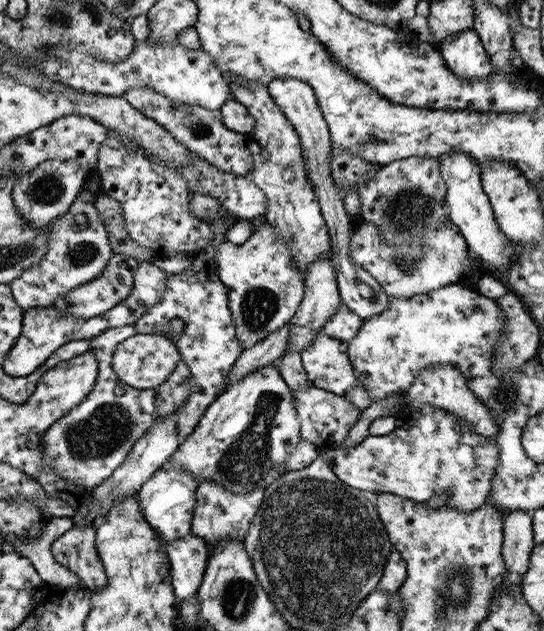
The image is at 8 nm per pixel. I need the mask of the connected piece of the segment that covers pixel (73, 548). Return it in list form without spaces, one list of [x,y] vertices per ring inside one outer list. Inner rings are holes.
[[[73,526],[51,544],[51,553],[60,565],[77,575],[85,588],[99,593],[107,587],[109,578],[104,572],[95,538],[95,527]]]

